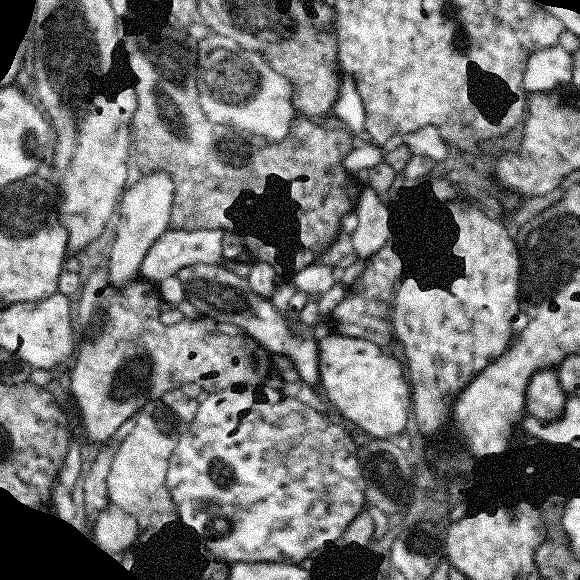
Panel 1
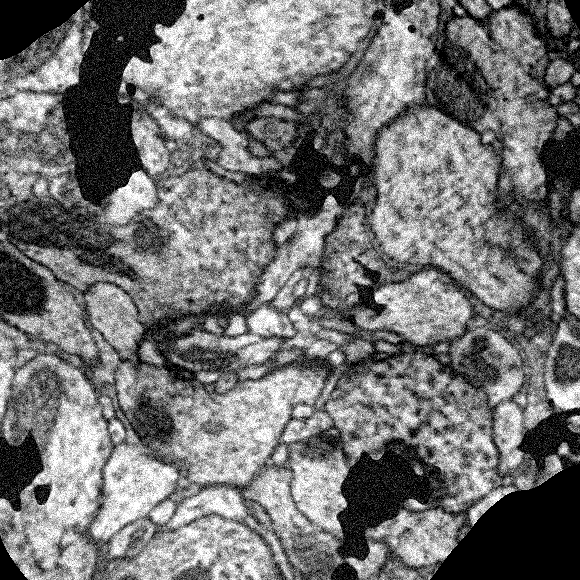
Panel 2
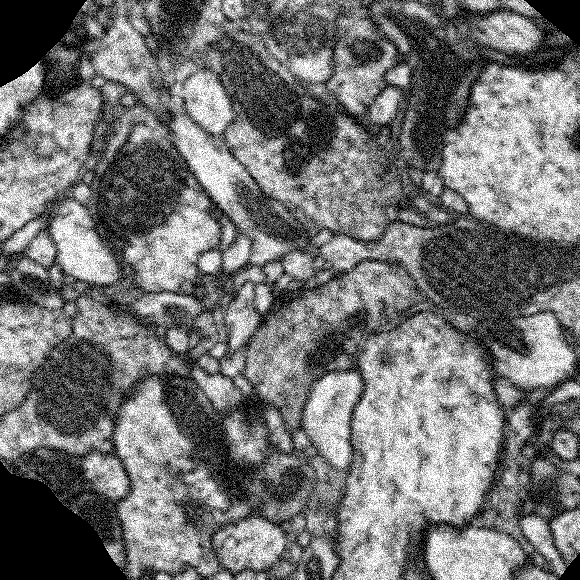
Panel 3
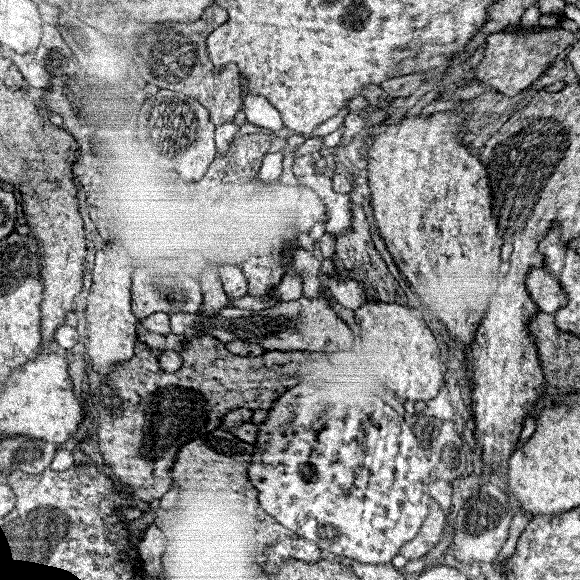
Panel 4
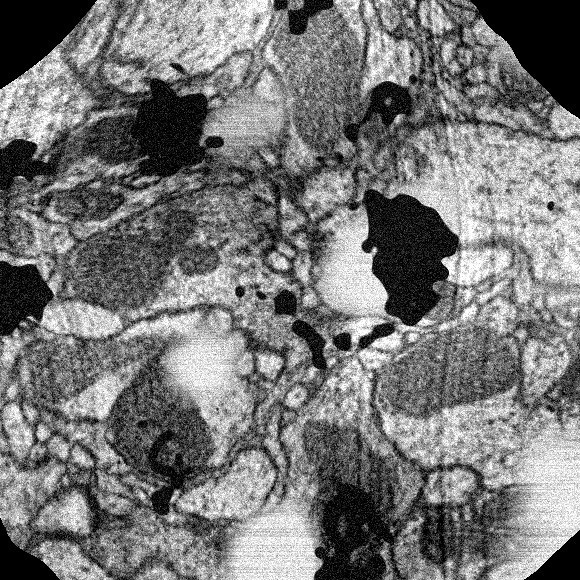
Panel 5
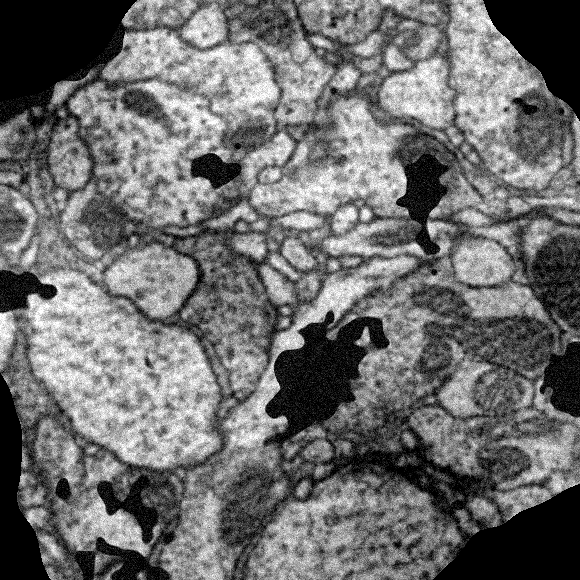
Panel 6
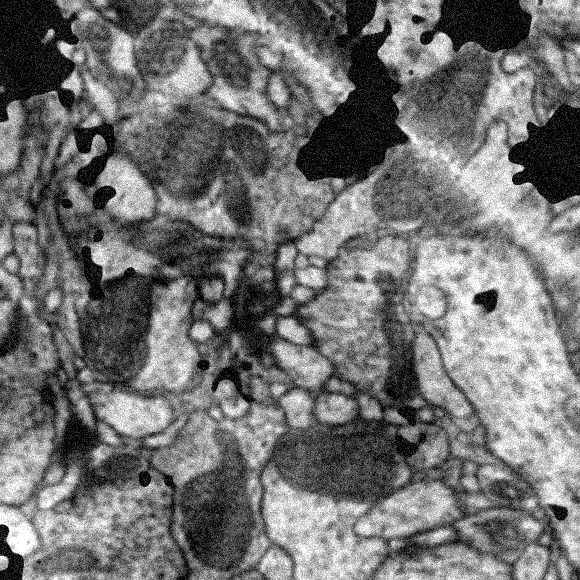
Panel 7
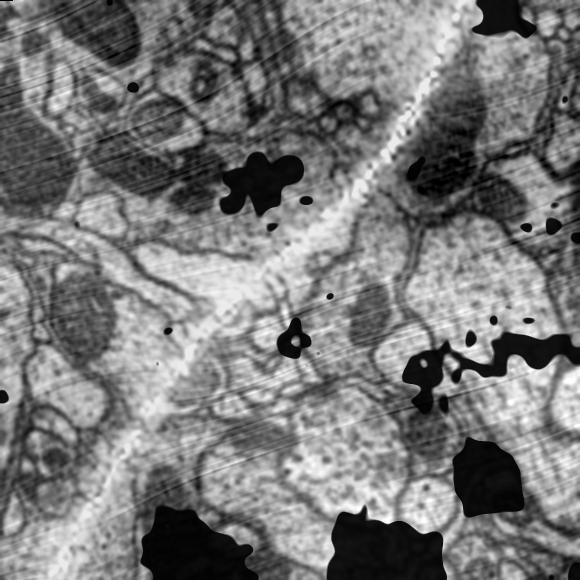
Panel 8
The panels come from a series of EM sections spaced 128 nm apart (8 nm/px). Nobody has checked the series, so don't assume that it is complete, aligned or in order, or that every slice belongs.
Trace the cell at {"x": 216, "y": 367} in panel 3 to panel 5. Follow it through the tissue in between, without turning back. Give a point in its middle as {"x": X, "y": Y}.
{"x": 373, "y": 358}

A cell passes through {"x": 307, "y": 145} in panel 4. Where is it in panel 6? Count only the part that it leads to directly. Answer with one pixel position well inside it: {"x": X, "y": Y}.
{"x": 317, "y": 451}

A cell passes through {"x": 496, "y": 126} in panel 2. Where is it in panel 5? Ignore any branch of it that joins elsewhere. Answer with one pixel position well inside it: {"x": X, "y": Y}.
{"x": 393, "y": 71}

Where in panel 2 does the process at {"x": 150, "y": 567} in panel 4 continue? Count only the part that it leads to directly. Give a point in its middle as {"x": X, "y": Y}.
{"x": 221, "y": 499}

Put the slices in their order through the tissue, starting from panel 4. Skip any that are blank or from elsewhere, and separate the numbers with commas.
4, 1, 2, 6, 8, 3, 7, 5

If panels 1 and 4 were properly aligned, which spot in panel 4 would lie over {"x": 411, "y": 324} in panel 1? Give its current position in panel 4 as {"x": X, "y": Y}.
{"x": 410, "y": 272}

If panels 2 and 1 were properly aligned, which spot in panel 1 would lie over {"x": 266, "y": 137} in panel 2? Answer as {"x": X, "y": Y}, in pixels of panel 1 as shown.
{"x": 401, "y": 157}

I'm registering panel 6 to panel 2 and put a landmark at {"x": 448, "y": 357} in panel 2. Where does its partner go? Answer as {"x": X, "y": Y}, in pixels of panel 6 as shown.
{"x": 132, "y": 229}

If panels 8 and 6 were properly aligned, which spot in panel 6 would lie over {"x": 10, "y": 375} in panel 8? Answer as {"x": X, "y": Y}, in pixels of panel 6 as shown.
{"x": 462, "y": 87}

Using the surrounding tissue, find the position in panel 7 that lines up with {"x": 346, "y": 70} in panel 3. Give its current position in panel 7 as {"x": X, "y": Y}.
{"x": 220, "y": 69}

